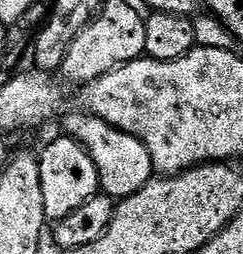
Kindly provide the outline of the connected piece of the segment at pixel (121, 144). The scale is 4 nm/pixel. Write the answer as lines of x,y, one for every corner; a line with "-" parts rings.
84,110
76,111
66,118
63,132
72,140
78,140
87,150
87,154
91,154
91,162
95,162
95,170
101,179
100,191
104,195
124,198
135,194
148,180
154,179
151,154
147,146
139,142
139,138
120,132
118,128
112,128
106,120

